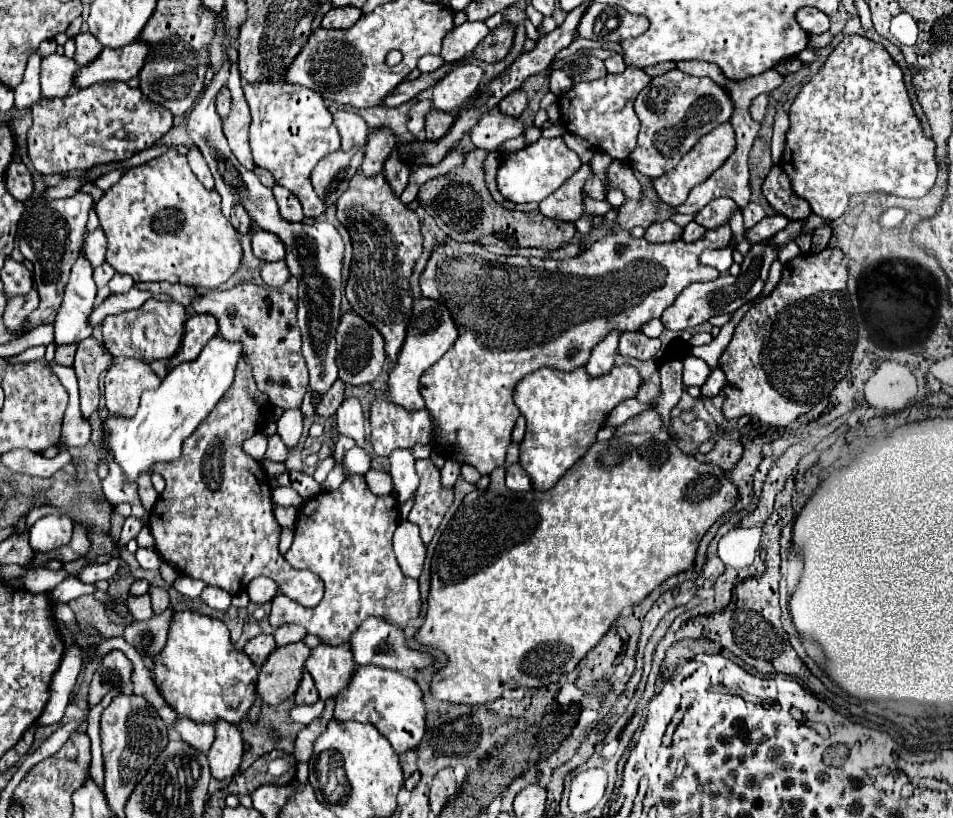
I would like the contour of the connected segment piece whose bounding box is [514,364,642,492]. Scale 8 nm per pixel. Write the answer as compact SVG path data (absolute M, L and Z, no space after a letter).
M616 364L606 376L590 376L586 366L576 368L574 372L558 372L558 368L540 368L526 374L514 388L514 402L520 408L520 414L526 418L528 428L520 444L520 466L528 472L532 488L546 492L550 490L596 442L596 434L604 428L610 412L624 400L636 398L642 384L640 372L630 364Z

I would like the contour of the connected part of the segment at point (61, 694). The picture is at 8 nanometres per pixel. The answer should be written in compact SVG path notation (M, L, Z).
M72 648L68 654L64 654L62 664L58 668L58 672L52 678L50 684L50 700L38 720L40 726L48 726L48 724L56 724L62 720L64 710L68 706L70 694L76 686L76 678L82 670L82 660L80 660L80 648Z

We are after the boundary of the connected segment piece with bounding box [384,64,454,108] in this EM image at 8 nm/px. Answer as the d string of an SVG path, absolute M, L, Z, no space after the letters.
M444 64L442 68L438 68L438 70L432 72L432 74L420 74L420 78L416 78L416 80L406 80L406 82L402 82L394 92L390 92L390 96L386 96L384 106L396 108L396 106L412 100L412 98L418 96L424 88L432 86L438 78L442 78L446 72L450 72L452 68L454 68L454 64Z

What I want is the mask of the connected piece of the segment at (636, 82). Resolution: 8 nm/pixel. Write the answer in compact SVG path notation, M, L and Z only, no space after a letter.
M628 66L622 74L608 74L600 80L578 82L558 98L562 122L568 132L582 136L596 150L608 152L614 160L626 160L636 148L636 136L640 130L640 120L634 112L634 100L648 84L650 76L634 66Z

